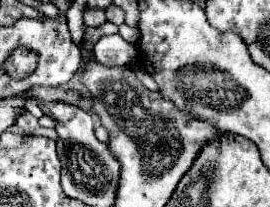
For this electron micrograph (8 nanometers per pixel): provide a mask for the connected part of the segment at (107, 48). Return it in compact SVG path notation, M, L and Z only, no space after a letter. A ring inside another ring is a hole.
M112 34L112 36L102 36L92 48L92 54L104 66L124 66L134 60L136 48L128 44L122 36Z

